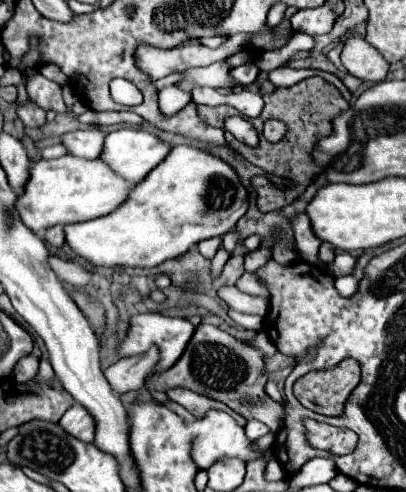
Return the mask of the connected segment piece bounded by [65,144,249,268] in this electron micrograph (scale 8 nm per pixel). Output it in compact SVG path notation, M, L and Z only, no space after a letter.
M175 146L171 154L153 168L145 180L141 180L127 198L127 204L121 204L115 212L93 218L89 222L79 224L67 224L65 226L65 238L67 244L83 258L97 266L113 268L113 266L157 266L169 258L177 258L183 252L187 252L193 244L223 236L231 228L235 228L237 220L247 212L247 190L241 184L237 172L219 156L213 156L211 152L205 152L197 146Z

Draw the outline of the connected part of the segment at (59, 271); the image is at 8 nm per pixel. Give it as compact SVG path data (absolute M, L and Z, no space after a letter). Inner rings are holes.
M51 256L49 264L53 268L53 272L61 278L61 282L71 284L71 286L87 286L91 280L91 272L87 272L85 268L81 268L75 262L63 260L59 256Z

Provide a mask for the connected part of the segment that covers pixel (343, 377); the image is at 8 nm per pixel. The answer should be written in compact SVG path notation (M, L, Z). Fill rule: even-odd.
M345 358L331 370L313 370L295 382L295 398L309 410L339 416L353 388L359 384L359 362Z

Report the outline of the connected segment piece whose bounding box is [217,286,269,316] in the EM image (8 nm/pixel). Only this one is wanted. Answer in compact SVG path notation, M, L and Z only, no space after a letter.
M221 286L219 288L219 298L225 300L225 304L231 310L243 312L243 314L257 314L257 316L265 316L267 308L269 308L269 300L261 298L261 296L249 296L237 290L237 286Z

